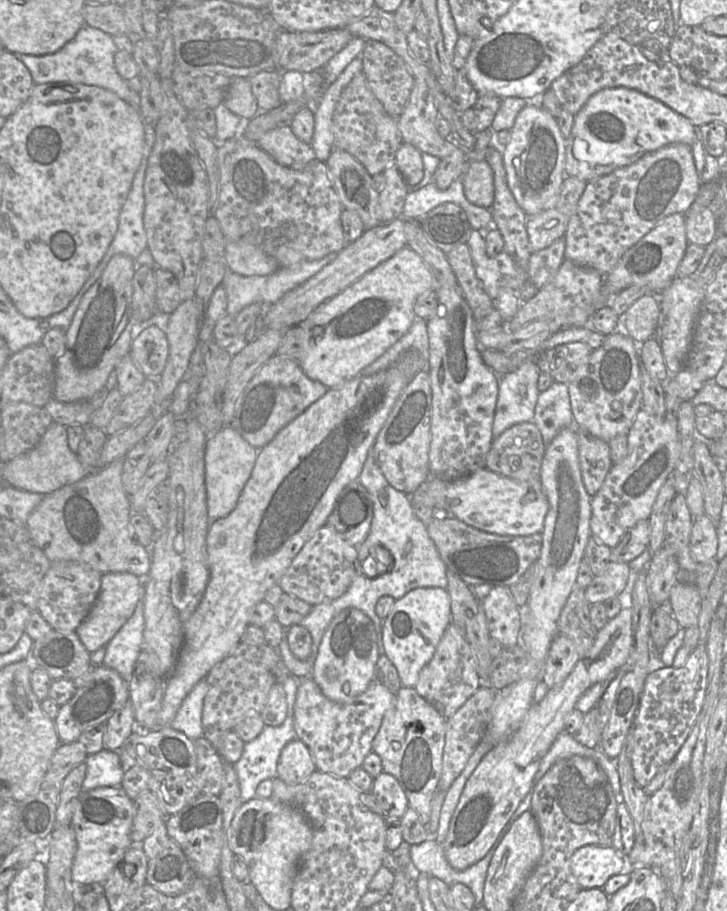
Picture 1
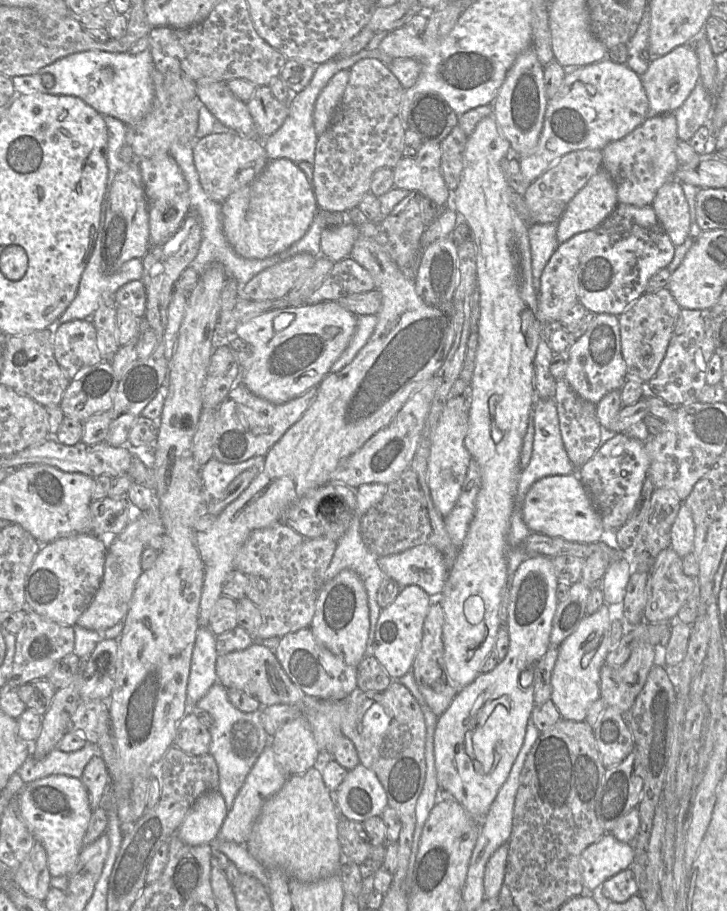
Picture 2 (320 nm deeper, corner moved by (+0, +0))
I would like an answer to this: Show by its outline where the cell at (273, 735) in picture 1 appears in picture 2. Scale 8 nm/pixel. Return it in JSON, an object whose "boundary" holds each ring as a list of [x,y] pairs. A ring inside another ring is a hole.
{"boundary":[[[219,682],[197,702],[196,708],[207,711],[213,718],[213,724],[209,728],[211,734],[209,753],[217,763],[218,791],[224,797],[229,811],[257,758],[268,745],[271,745],[272,736],[268,735],[263,727],[261,709],[250,713],[237,709],[229,700],[228,688]]]}

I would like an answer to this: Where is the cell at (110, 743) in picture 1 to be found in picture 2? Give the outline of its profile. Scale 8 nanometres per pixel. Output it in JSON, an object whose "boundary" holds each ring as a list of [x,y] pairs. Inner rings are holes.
{"boundary":[[[101,755],[94,756],[86,765],[81,781],[87,789],[91,809],[100,807],[101,800],[110,788],[111,775]]]}

